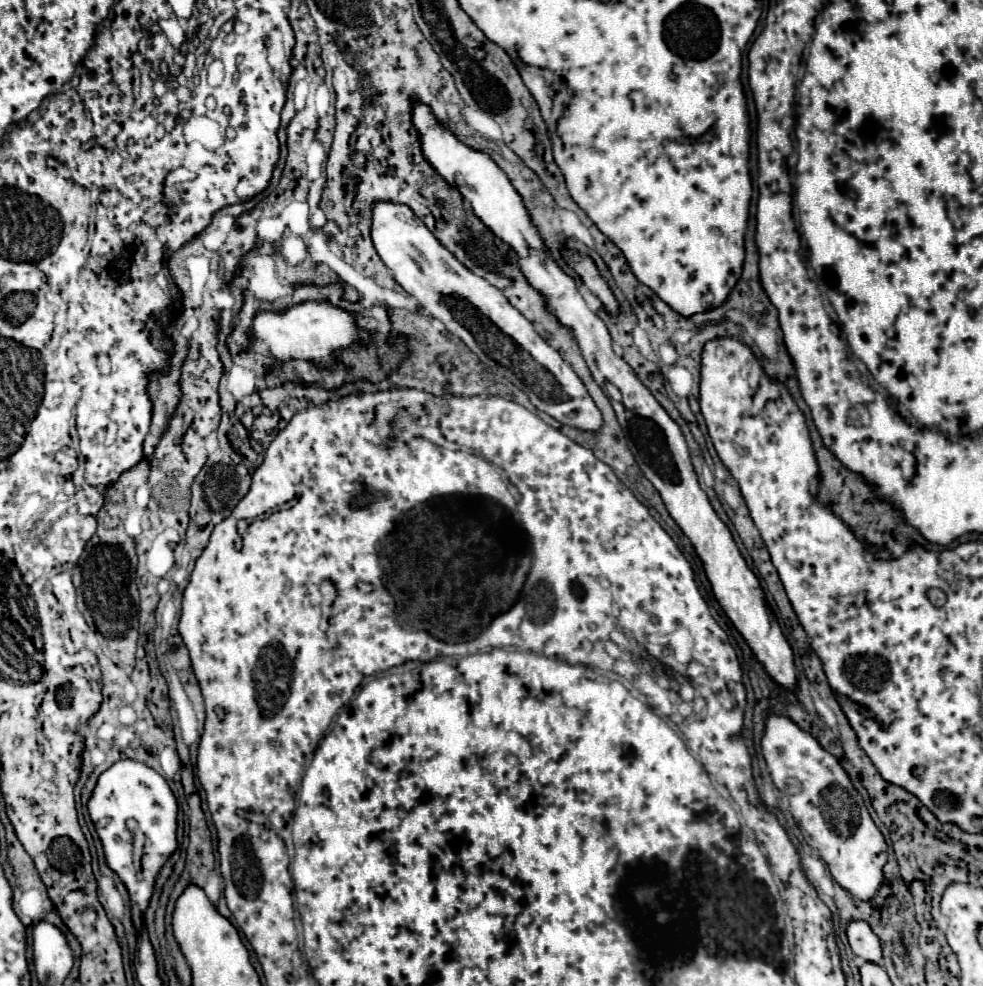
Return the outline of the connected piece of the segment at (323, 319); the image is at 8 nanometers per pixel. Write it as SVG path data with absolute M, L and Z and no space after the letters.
M306 301L290 307L284 313L266 311L256 315L252 325L250 347L254 347L258 341L268 347L268 351L278 363L288 359L306 359L306 361L318 363L320 367L328 367L334 361L334 351L342 347L350 347L352 343L358 343L358 341L366 341L366 331L358 329L354 325L354 317L344 309L336 309L328 303Z

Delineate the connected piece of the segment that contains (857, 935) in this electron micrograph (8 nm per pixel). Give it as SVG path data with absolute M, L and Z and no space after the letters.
M852 921L848 925L848 943L854 951L854 955L862 957L864 961L870 963L882 963L882 947L878 937L872 933L870 925L866 925L866 921Z

